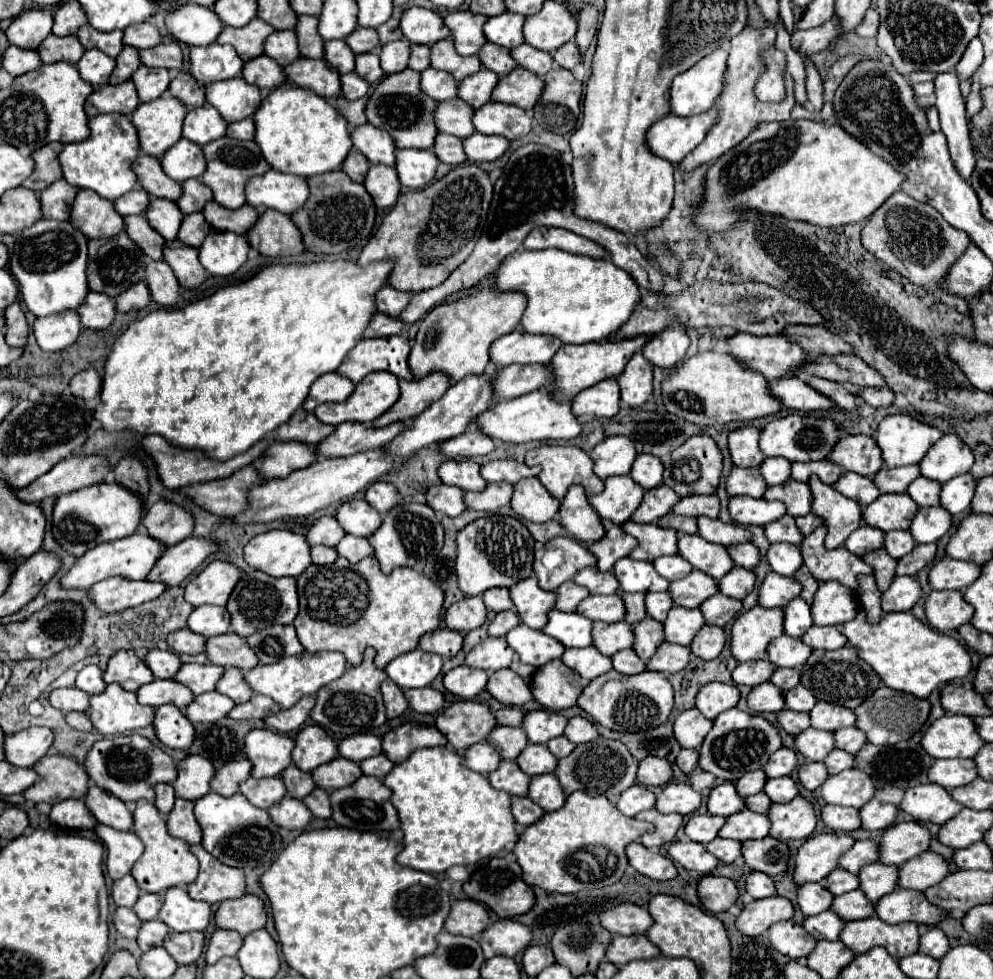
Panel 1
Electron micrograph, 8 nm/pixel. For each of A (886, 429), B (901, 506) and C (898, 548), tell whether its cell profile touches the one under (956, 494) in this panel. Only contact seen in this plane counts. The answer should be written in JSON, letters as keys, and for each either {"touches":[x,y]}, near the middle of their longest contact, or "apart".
{"A":"apart","B":"apart","C":"apart"}

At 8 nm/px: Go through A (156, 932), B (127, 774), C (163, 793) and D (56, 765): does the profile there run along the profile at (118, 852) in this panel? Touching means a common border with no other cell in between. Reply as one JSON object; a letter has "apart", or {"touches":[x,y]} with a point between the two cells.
{"A":"apart","B":"apart","C":"apart","D":"apart"}

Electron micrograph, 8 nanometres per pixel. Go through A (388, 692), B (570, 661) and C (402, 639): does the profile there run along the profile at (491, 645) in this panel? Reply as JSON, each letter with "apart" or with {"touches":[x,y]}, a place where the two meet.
{"A":"apart","B":"apart","C":"apart"}

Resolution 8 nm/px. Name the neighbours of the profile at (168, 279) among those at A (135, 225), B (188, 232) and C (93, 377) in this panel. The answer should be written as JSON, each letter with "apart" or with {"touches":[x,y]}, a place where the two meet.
{"A":{"touches":[154,259]},"B":"apart","C":"apart"}

